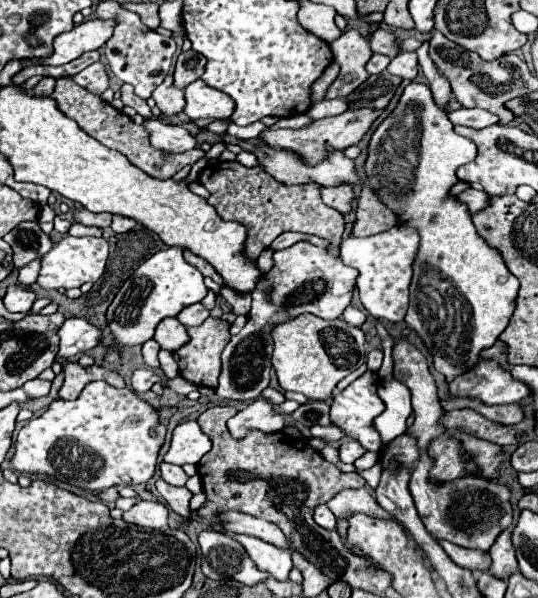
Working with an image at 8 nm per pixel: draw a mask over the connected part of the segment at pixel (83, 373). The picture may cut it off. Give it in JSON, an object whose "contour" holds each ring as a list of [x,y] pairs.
{"contour":[[[56,356],[56,360],[58,360],[58,362],[62,364],[62,368],[64,368],[64,384],[62,384],[60,392],[58,392],[58,396],[64,398],[64,400],[74,400],[74,398],[78,398],[78,394],[82,392],[82,388],[84,388],[88,382],[92,382],[92,380],[104,380],[104,382],[112,384],[114,388],[124,388],[124,386],[126,386],[126,382],[122,380],[122,376],[120,376],[118,372],[106,368],[106,366],[96,366],[96,364],[92,364],[92,366],[84,368],[84,366],[80,366],[78,362],[70,362],[68,358]]]}

